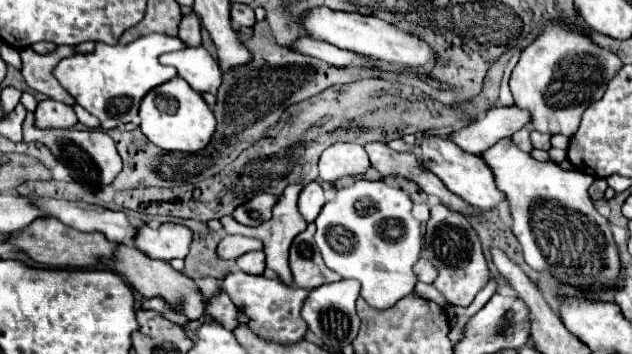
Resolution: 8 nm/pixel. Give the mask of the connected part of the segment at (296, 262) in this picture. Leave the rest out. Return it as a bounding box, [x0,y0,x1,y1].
[290,224,340,290]

